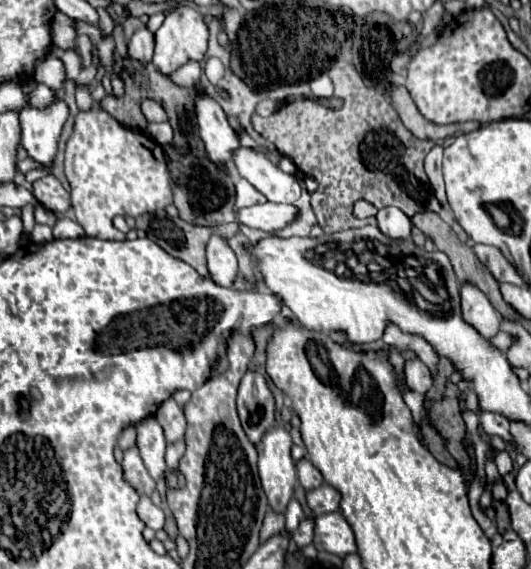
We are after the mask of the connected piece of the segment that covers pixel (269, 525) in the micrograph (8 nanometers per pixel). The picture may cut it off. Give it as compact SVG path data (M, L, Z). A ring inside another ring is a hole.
M272 509L266 513L262 531L260 531L260 543L264 543L268 537L272 537L274 533L280 533L284 529L284 515L282 513L274 513Z

